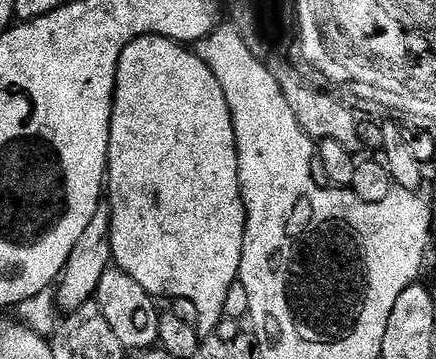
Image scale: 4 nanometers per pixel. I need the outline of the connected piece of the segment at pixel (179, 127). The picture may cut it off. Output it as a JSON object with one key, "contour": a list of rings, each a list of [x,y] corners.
{"contour":[[[137,37],[132,44],[126,48],[120,55],[120,63],[118,64],[118,81],[114,84],[114,110],[110,116],[110,146],[108,147],[108,208],[110,210],[110,256],[113,264],[117,268],[123,269],[125,273],[130,275],[132,279],[136,279],[136,283],[140,283],[140,287],[144,287],[144,291],[148,291],[150,296],[155,299],[190,299],[196,303],[199,308],[199,326],[215,327],[220,324],[224,318],[224,299],[228,299],[228,287],[232,287],[238,281],[238,268],[240,267],[240,259],[244,251],[244,231],[246,230],[246,208],[242,202],[242,184],[238,178],[238,148],[236,147],[236,131],[232,123],[232,115],[228,111],[228,103],[224,99],[224,91],[220,87],[220,83],[216,79],[216,75],[212,75],[209,67],[198,58],[197,52],[190,53],[185,44],[169,41],[166,37]]]}

